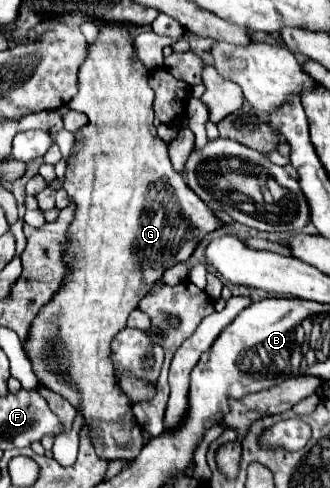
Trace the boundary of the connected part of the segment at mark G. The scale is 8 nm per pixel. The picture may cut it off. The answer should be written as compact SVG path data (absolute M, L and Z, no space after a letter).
M122 26L100 28L98 38L88 44L86 60L78 68L78 94L66 104L70 110L84 112L88 116L88 124L74 134L76 144L62 182L70 202L76 204L74 220L68 228L66 252L62 256L68 276L50 304L38 312L24 342L24 354L32 364L32 372L38 376L38 384L62 394L76 410L82 406L82 422L90 430L94 450L106 462L132 462L144 446L142 428L138 428L132 414L132 402L120 390L110 360L112 338L126 326L128 314L162 278L162 274L174 264L186 262L200 240L224 224L214 216L208 204L204 204L188 188L182 174L172 168L168 144L156 134L152 102L154 90L148 86L148 70L134 52L130 32Z

